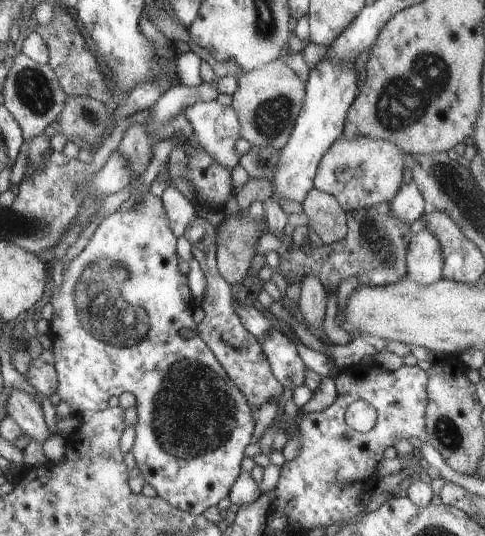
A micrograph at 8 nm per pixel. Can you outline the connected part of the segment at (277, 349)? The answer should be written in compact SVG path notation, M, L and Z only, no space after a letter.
M271 328L261 339L263 351L273 375L292 391L305 381L306 365L297 352L296 343L279 329Z

